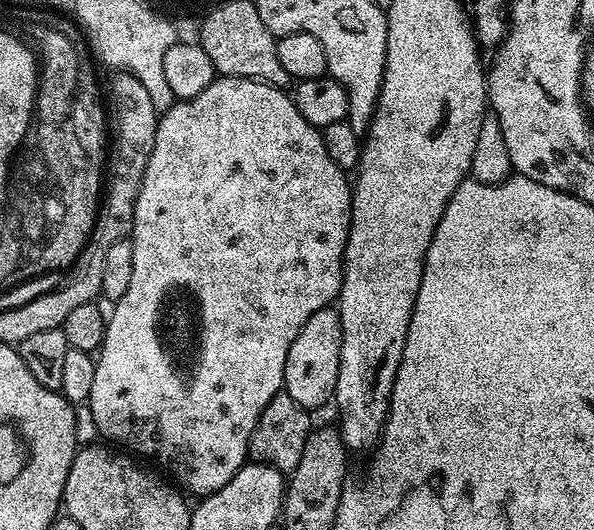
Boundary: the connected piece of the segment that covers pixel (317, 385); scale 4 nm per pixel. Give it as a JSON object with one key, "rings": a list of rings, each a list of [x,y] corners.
{"rings":[[[336,308],[320,309],[303,323],[299,335],[295,335],[295,343],[291,343],[291,351],[287,351],[285,364],[284,392],[299,403],[299,407],[316,411],[320,405],[330,404],[337,392],[339,379],[339,355],[343,343],[343,327],[341,315]]]}

